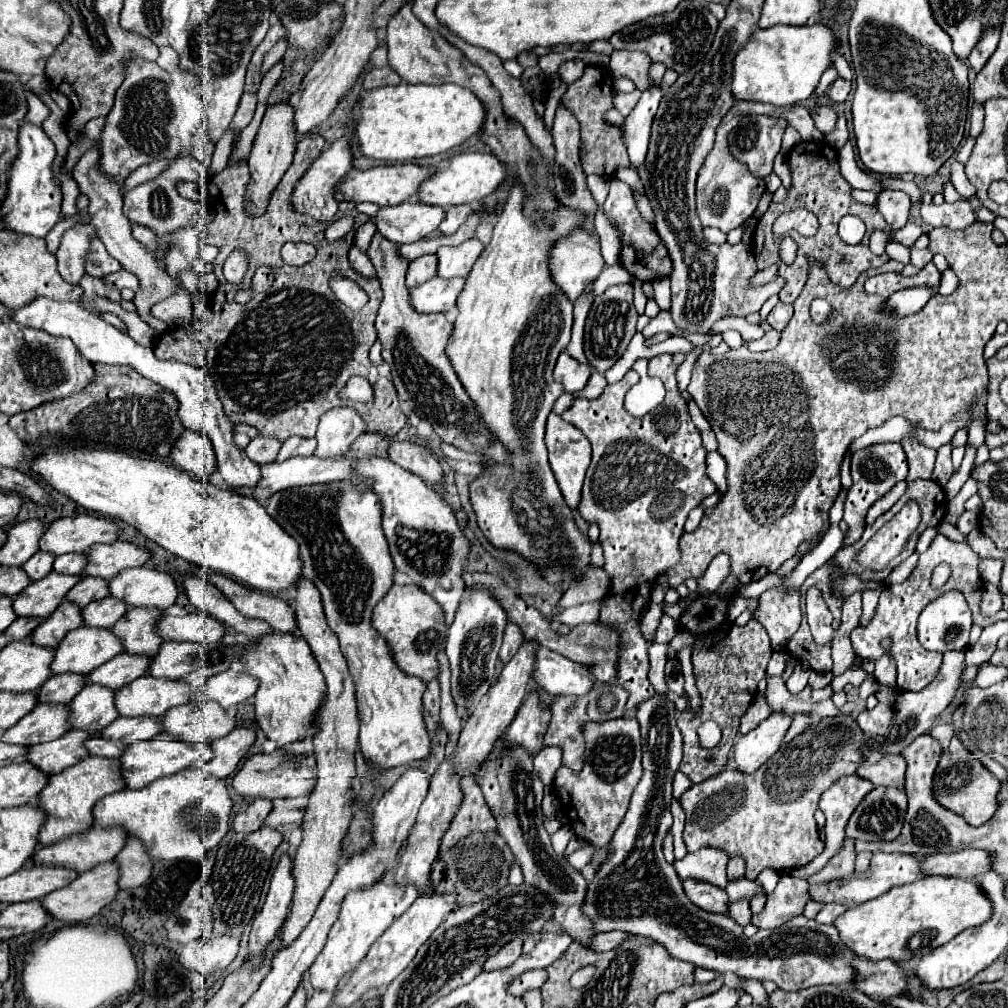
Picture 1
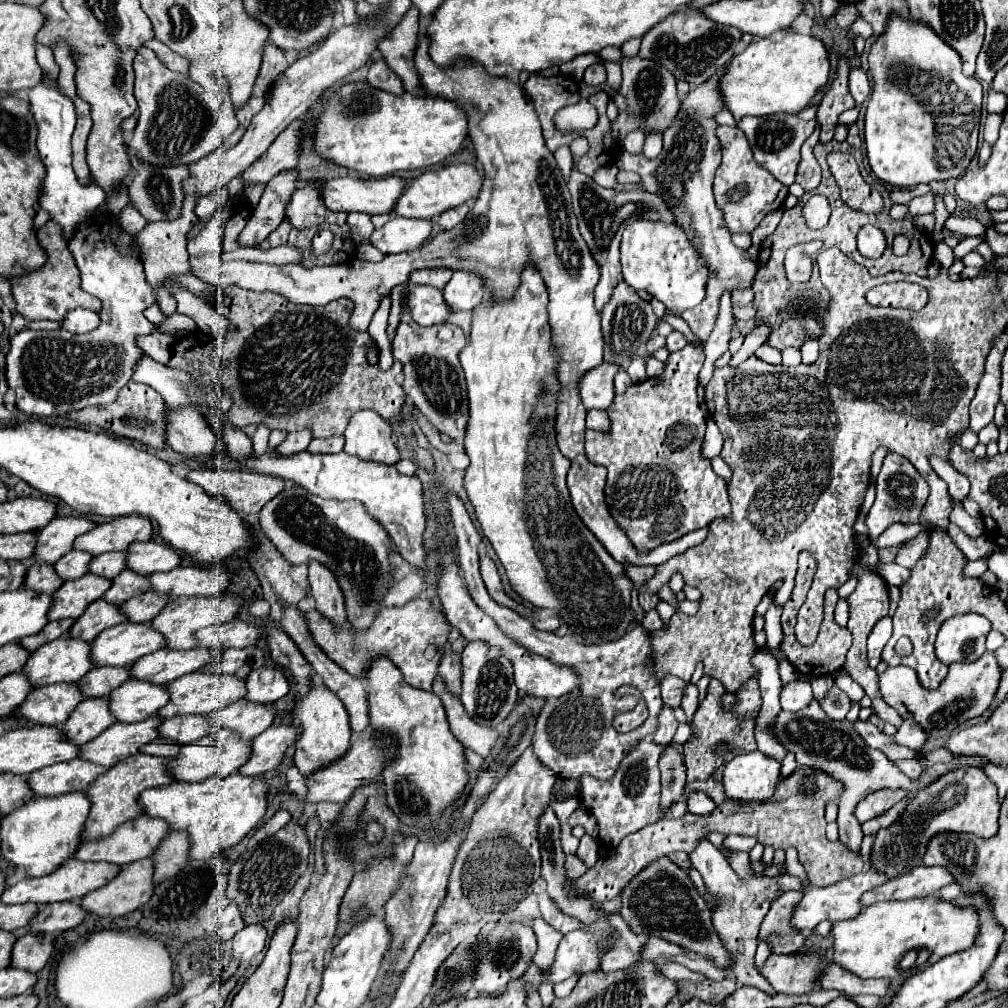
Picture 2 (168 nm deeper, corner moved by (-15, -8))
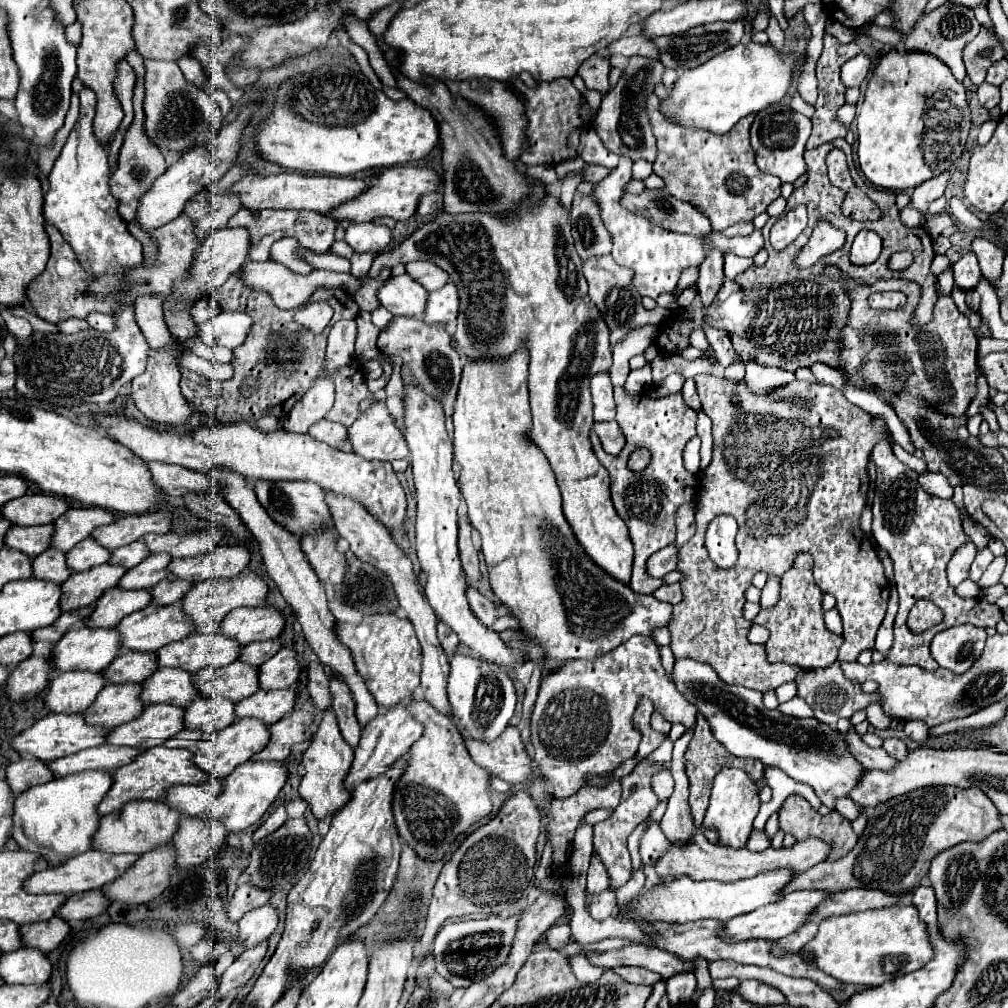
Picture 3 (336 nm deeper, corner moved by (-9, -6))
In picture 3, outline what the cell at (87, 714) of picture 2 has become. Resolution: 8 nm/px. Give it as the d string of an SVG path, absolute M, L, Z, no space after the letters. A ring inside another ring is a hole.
M108 683L96 703L86 709L84 717L88 723L118 727L142 715L146 703L140 699L142 683Z

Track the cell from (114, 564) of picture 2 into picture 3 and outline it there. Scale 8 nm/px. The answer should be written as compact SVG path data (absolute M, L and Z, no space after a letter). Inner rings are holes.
M134 541L134 543L130 543L130 545L118 547L118 549L112 553L110 563L118 563L118 565L124 565L126 569L132 569L132 567L136 567L138 563L142 563L148 555L150 555L150 549L146 547L146 543L144 543L144 541Z

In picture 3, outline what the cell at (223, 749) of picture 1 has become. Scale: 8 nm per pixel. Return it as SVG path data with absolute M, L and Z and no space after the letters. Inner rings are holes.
M292 711L286 717L282 717L278 723L270 727L272 737L268 745L258 751L252 759L254 761L284 761L290 755L292 745L310 741L312 739L312 723L314 723L314 713L312 711Z

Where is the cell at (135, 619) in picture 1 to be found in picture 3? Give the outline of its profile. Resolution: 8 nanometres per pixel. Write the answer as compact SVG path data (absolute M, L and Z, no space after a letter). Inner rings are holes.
M244 571L242 575L236 577L228 577L228 579L210 579L204 583L198 583L196 587L192 587L192 591L186 593L186 597L180 601L184 613L196 623L198 633L212 625L212 621L222 621L226 617L226 613L230 613L236 607L258 607L266 601L268 595L268 585L266 581L256 575L254 571Z

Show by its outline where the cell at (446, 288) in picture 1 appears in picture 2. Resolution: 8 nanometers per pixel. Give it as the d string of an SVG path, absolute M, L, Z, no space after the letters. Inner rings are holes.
M414 285L408 293L408 305L412 317L418 325L436 325L446 323L452 315L452 309L442 297L440 289L432 289L426 285Z

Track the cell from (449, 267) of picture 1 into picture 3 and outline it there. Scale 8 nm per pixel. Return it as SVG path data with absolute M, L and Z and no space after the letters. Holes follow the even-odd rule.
M448 283L446 287L434 291L428 295L426 309L424 309L424 323L448 323L454 321L458 315L458 293L454 283Z

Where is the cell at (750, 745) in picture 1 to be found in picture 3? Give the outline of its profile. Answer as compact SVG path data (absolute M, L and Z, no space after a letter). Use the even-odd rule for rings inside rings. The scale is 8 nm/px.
M722 769L714 779L710 805L702 827L716 831L718 843L722 847L734 847L734 849L746 847L746 841L752 831L752 821L758 815L758 807L760 801L758 801L756 783L750 783L750 777L742 769Z

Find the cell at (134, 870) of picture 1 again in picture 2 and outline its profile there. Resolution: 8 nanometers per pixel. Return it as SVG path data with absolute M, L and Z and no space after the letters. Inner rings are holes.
M170 831L162 839L162 843L152 853L150 859L154 863L154 883L156 885L174 877L188 863L188 837L186 837L186 833Z

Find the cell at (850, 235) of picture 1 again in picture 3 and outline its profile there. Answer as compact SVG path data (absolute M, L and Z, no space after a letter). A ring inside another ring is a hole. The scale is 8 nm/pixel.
M860 231L852 243L850 263L852 265L870 265L878 259L882 251L882 239L874 231Z

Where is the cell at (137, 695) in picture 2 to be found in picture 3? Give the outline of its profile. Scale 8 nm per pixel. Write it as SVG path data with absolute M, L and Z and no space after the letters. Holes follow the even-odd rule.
M160 667L148 681L144 681L144 703L170 703L178 707L188 707L198 699L198 691L192 683L194 673L184 669Z

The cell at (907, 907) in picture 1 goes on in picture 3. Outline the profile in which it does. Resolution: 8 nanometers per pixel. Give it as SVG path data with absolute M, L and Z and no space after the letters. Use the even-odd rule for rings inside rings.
M894 905L890 909L828 917L820 923L816 937L800 951L802 957L812 955L816 967L840 983L866 987L882 985L898 975L916 971L932 959L926 925L918 919L914 905Z

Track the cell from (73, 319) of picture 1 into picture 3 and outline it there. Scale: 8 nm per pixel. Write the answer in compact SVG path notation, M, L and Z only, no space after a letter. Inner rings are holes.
M94 313L94 315L88 315L86 321L98 329L98 331L112 331L114 329L114 317L112 315L104 315L104 313Z

